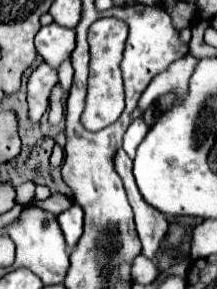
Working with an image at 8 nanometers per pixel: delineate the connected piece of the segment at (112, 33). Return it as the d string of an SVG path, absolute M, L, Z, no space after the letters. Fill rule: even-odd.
M101 18L89 28L89 92L87 106L81 116L81 122L87 130L97 132L111 122L115 122L125 108L125 93L121 72L122 52L125 50L129 28L117 18Z

